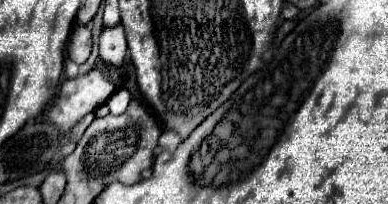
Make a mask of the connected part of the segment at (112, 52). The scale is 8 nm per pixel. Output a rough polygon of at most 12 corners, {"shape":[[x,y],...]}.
{"shape":[[123,27],[103,29],[99,57],[121,67],[127,53]]}

